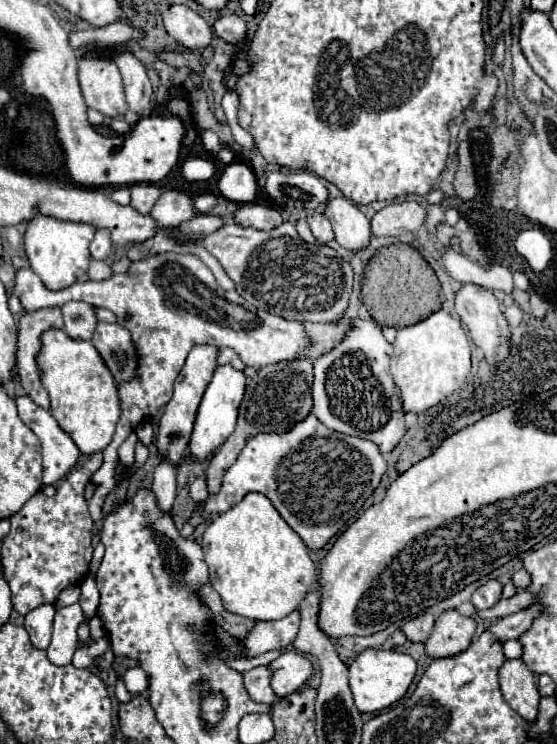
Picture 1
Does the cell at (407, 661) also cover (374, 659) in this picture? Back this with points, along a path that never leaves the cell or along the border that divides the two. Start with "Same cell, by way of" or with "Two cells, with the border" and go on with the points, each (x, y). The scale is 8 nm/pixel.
Same cell, by way of (387, 668)

